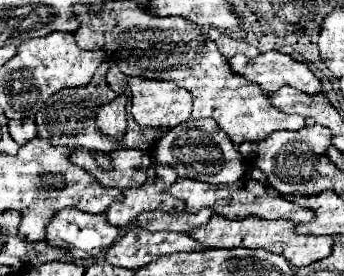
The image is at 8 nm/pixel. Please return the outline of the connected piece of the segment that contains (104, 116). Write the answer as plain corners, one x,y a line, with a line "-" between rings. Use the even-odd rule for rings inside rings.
116,96
110,104
102,106
96,114
96,122
102,134
114,136
114,138
122,138
126,132
126,98
124,96

